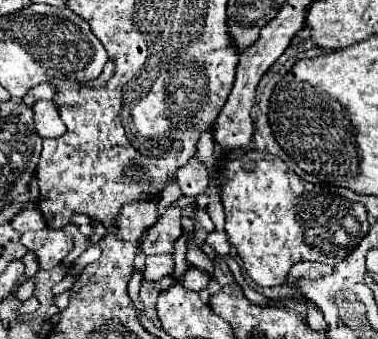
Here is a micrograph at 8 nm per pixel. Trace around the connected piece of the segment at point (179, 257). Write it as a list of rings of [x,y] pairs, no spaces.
[[[181,235],[175,242],[175,251],[173,254],[175,268],[172,277],[180,277],[188,270],[186,252],[186,238],[184,235]]]

